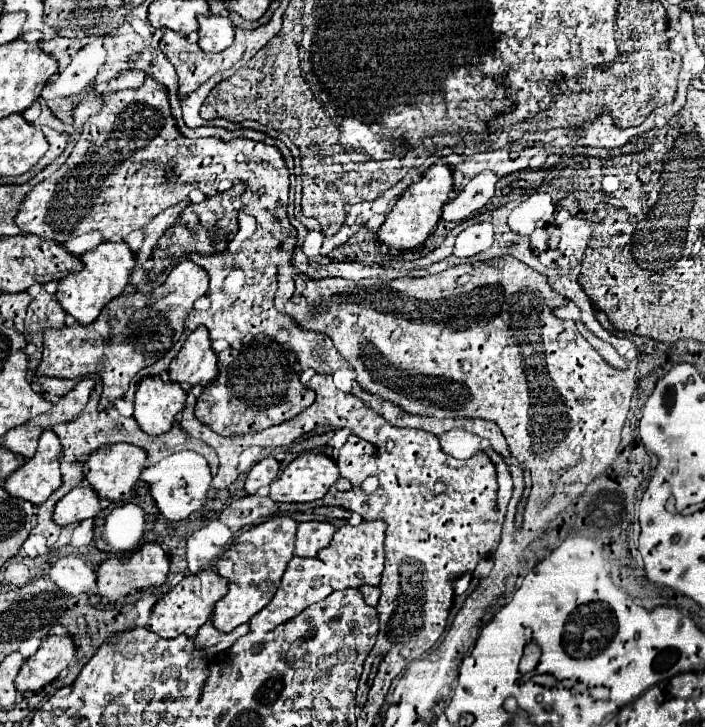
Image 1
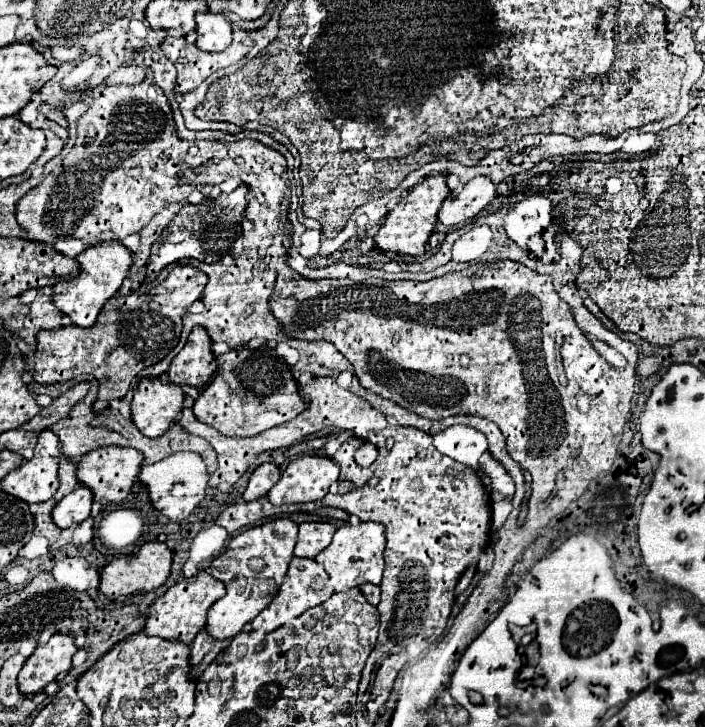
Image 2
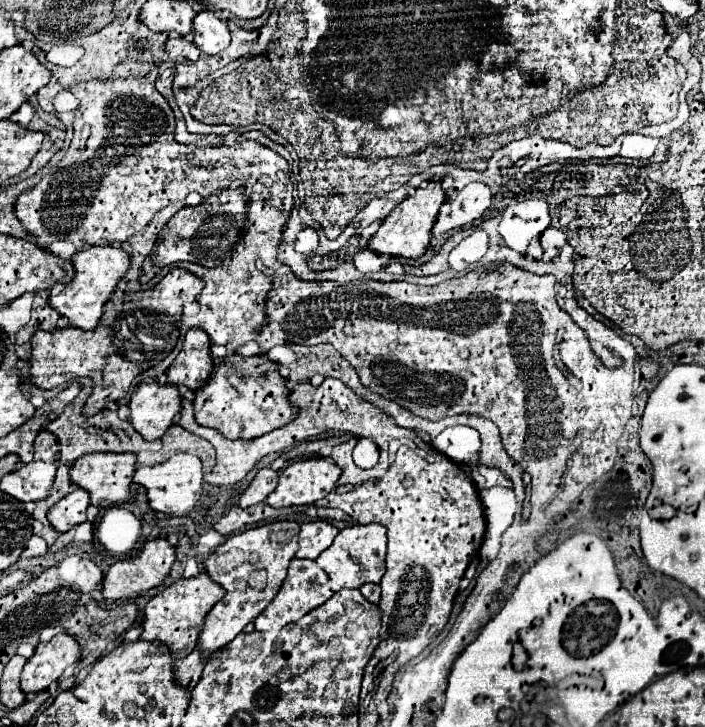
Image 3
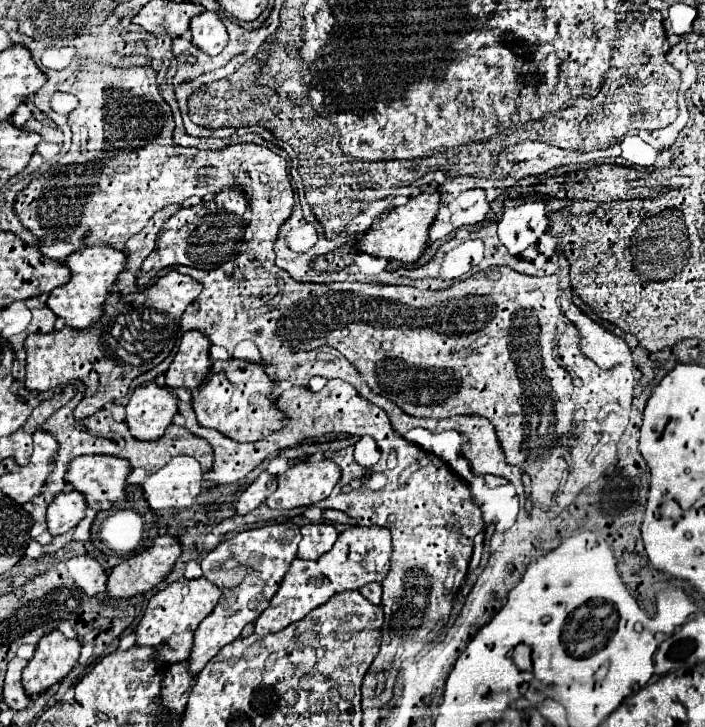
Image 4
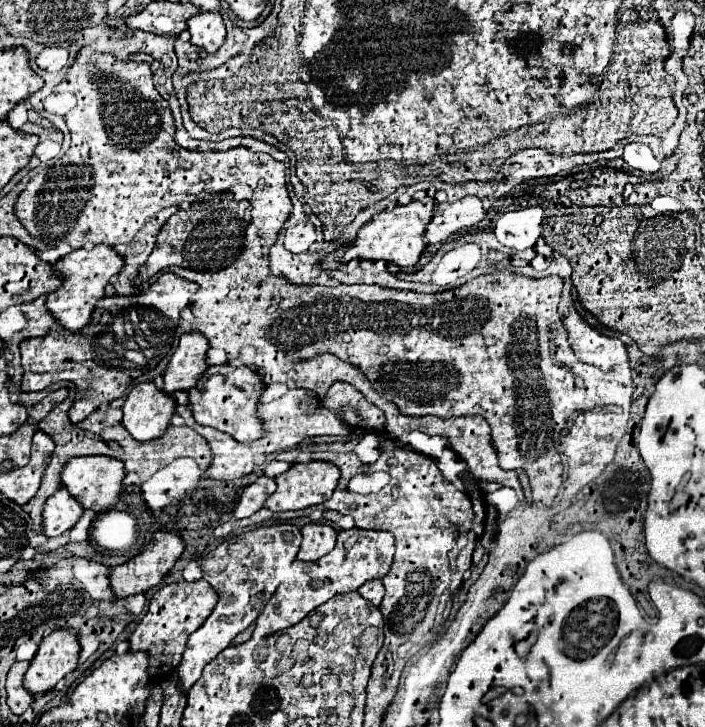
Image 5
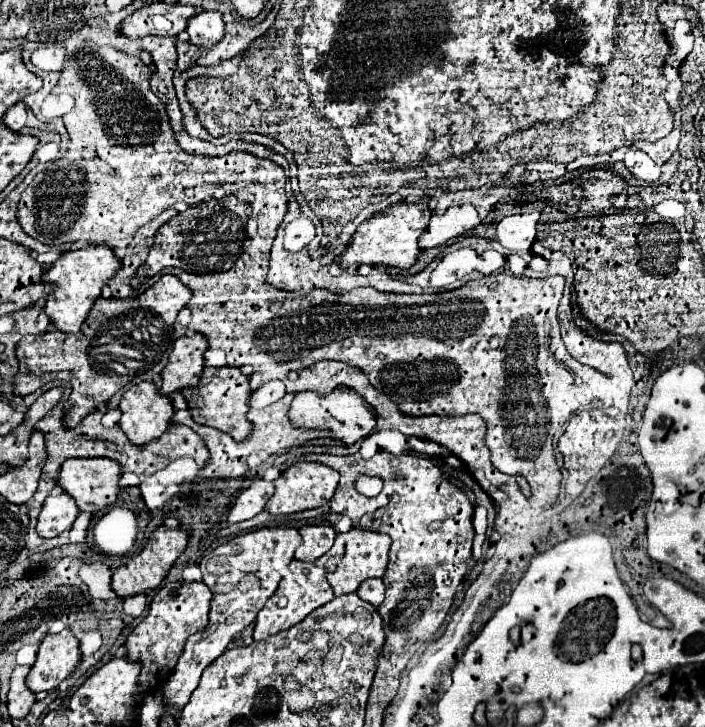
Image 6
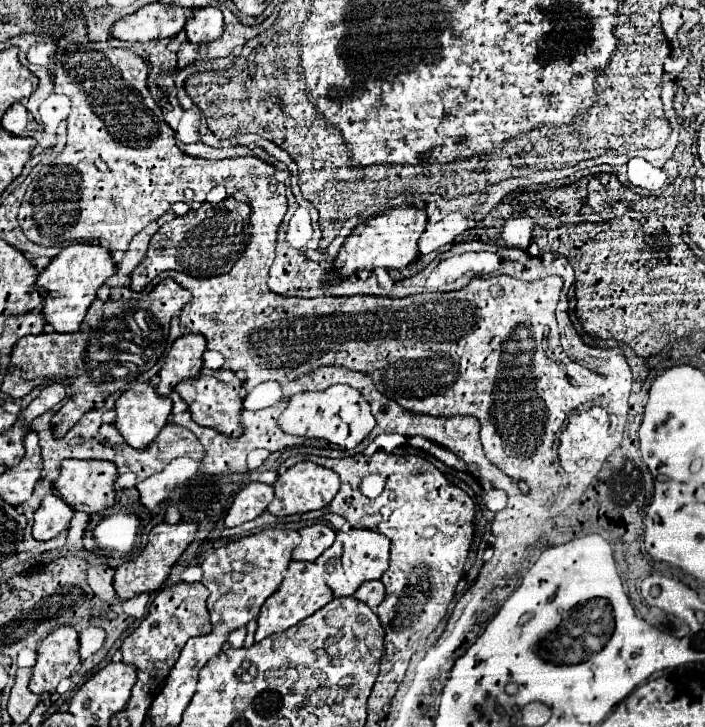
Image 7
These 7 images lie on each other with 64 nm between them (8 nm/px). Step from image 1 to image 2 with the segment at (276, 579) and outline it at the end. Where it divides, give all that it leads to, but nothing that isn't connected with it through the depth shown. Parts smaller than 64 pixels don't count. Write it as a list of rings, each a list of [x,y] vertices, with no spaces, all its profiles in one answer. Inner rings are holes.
[[[276,518],[254,526],[228,542],[228,548],[216,556],[210,564],[210,574],[220,578],[226,584],[226,596],[220,598],[210,610],[206,628],[212,638],[232,638],[236,636],[246,622],[252,622],[276,596],[288,564],[294,556],[298,524],[290,518]]]

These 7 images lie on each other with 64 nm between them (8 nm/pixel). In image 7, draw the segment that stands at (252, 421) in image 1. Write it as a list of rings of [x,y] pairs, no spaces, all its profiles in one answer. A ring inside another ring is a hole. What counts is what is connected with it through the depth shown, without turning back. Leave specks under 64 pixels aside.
[[[202,368],[202,374],[196,380],[186,380],[184,384],[178,384],[176,392],[186,400],[188,410],[192,414],[192,420],[200,426],[214,428],[222,434],[228,434],[230,438],[242,436],[244,428],[240,422],[242,414],[242,386],[244,382],[232,372],[232,370],[210,370]]]

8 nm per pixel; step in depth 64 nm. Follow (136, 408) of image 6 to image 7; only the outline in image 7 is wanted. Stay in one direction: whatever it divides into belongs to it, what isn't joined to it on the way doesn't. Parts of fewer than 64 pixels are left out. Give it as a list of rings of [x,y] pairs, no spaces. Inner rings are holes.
[[[148,382],[144,384],[134,384],[130,390],[126,390],[118,402],[116,402],[116,412],[118,418],[114,422],[114,426],[120,430],[120,434],[126,438],[126,442],[132,448],[144,448],[148,446],[158,434],[160,430],[166,426],[168,416],[172,414],[172,400],[164,398],[156,392],[156,388]]]

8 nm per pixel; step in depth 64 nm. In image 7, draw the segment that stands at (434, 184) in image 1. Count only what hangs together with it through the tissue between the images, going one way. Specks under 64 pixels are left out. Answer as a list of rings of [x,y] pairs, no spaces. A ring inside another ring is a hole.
[[[398,206],[388,208],[384,214],[366,218],[360,222],[354,232],[346,238],[346,242],[340,248],[340,254],[334,262],[334,268],[340,278],[348,278],[360,270],[376,270],[376,268],[394,268],[404,270],[410,262],[418,256],[418,238],[422,236],[424,228],[428,224],[428,216],[424,208],[416,206]]]

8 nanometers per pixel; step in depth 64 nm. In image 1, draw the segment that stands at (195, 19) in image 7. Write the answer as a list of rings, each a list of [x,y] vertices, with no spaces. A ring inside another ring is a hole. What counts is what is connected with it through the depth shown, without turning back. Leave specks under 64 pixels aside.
[[[200,16],[198,36],[204,52],[222,52],[234,44],[234,24],[228,16]]]

